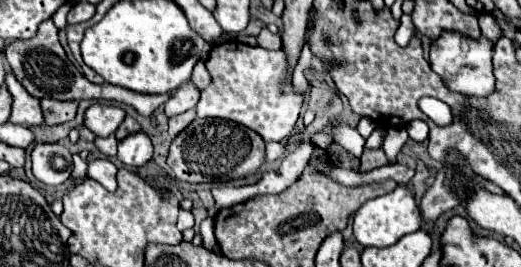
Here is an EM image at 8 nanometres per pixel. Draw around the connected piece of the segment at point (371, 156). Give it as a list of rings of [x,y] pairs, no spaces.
[[[365,147],[363,155],[361,155],[359,173],[367,173],[367,171],[383,167],[383,165],[391,165],[391,161],[385,157],[385,151],[383,149],[367,149]]]

